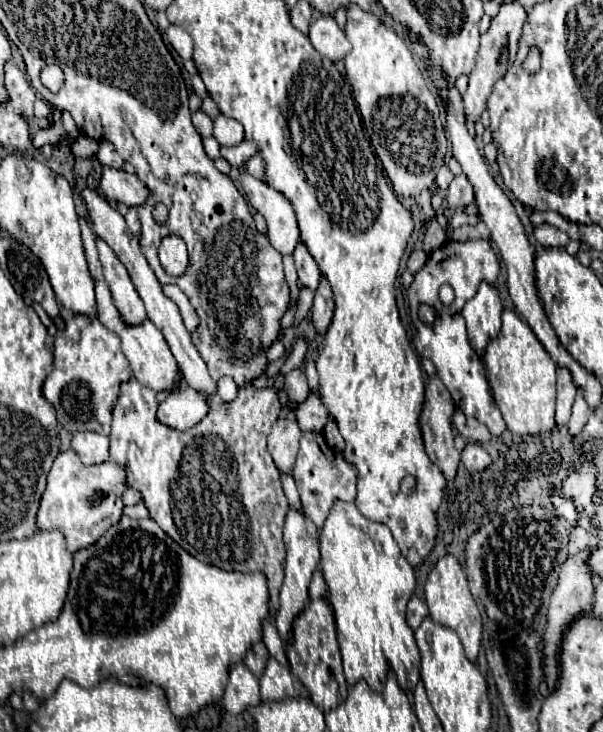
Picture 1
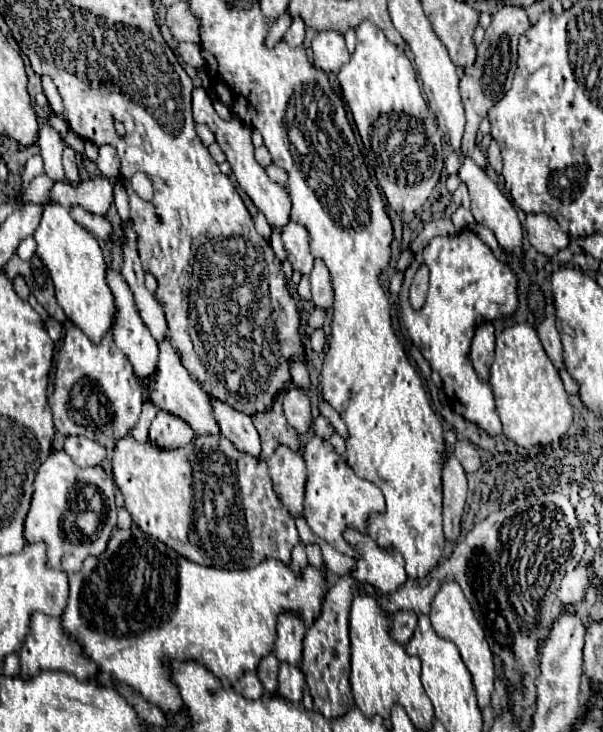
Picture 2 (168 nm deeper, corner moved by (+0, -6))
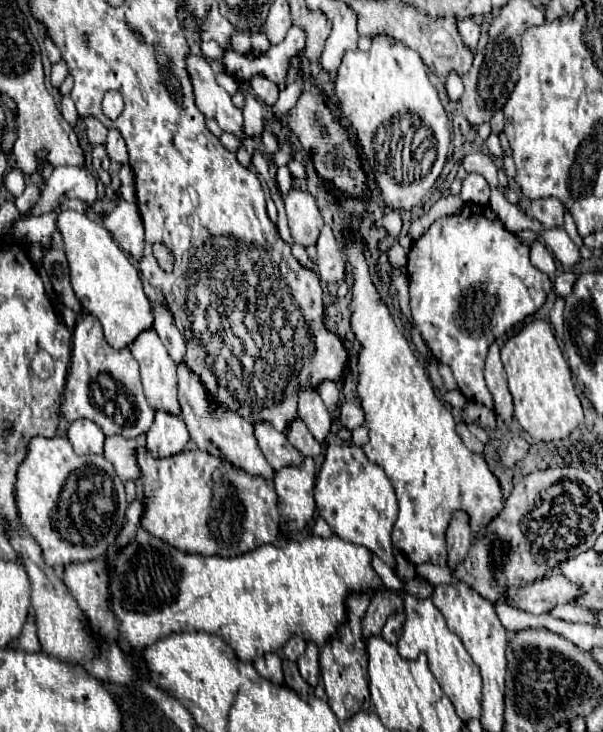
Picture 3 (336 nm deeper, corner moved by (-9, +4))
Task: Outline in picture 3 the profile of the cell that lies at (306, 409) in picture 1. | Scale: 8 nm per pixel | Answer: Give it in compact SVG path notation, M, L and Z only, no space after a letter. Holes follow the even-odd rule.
M355 400L355 402L345 402L339 406L339 422L347 428L347 430L353 430L357 426L363 426L365 424L365 414L361 410L361 404Z

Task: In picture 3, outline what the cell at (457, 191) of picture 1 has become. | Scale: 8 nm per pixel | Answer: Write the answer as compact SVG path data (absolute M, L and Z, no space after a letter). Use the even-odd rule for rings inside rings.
M469 174L463 180L461 198L463 198L463 202L487 206L489 204L489 184L487 184L487 180L481 174Z

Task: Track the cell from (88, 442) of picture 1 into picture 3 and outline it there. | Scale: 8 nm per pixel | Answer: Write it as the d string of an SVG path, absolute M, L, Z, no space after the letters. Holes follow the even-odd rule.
M77 420L69 426L69 442L73 444L75 452L79 456L85 454L103 454L103 444L105 444L105 434L103 430L91 422L91 420Z

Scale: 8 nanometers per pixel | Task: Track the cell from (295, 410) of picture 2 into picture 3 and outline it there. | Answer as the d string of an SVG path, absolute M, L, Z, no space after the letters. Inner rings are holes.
M301 390L299 392L299 418L307 424L309 432L317 438L317 442L325 442L331 430L331 414L317 390Z

